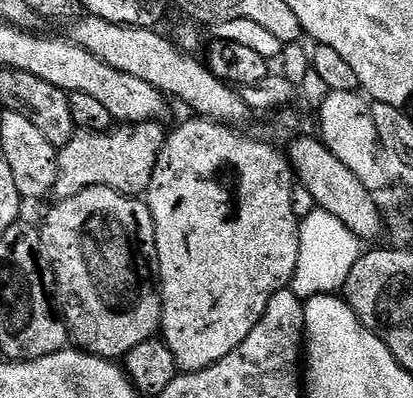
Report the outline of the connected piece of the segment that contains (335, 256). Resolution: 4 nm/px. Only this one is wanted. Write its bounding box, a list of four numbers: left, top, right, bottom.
[292,207,364,302]

